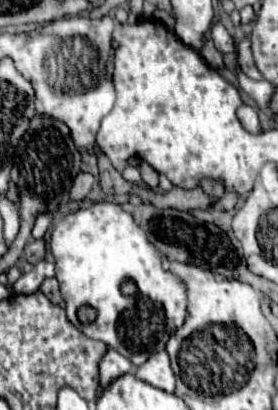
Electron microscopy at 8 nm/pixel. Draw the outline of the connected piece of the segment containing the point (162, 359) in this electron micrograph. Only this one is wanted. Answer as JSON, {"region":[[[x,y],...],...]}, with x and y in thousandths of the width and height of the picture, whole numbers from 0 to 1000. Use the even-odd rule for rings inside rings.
{"region":[[[568,856],[554,861],[518,890],[504,890],[489,900],[489,920],[540,934],[547,944],[568,944],[597,959],[626,959],[626,905],[612,895],[612,871],[597,856]]]}

